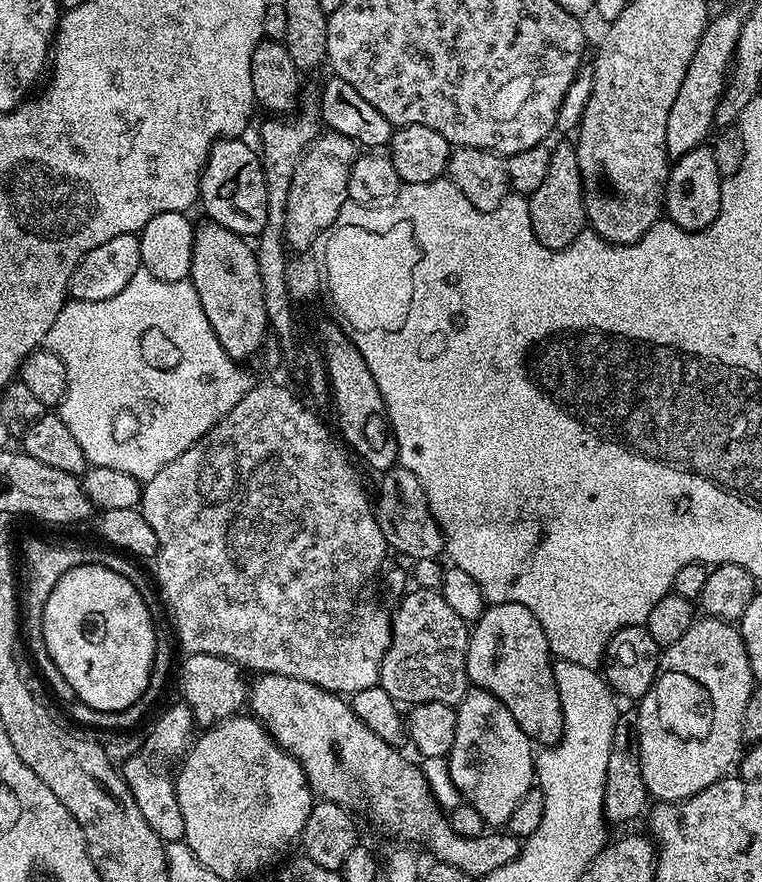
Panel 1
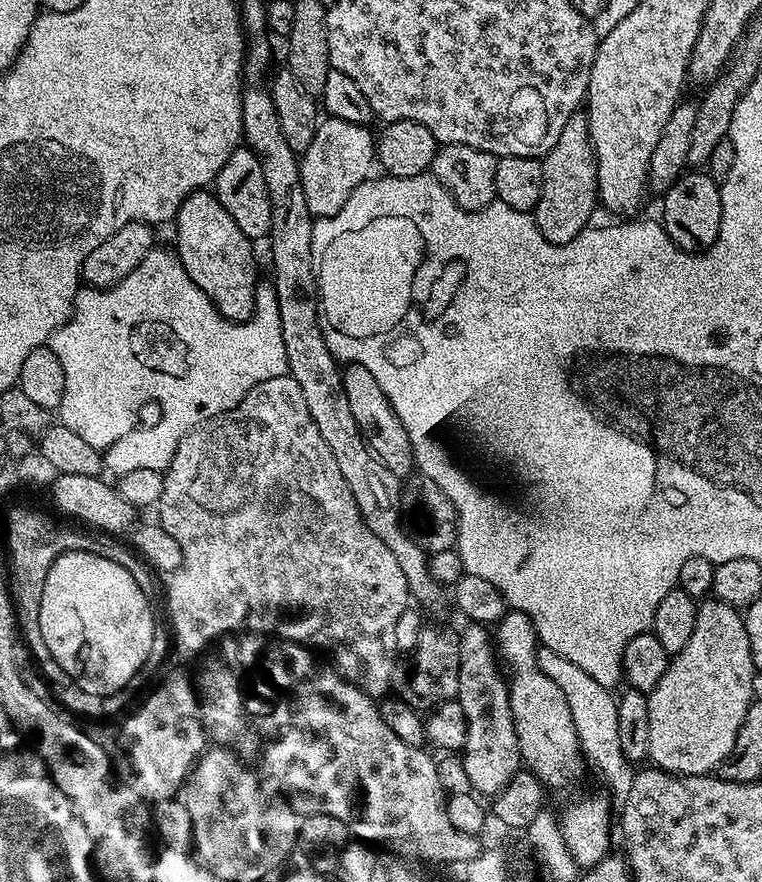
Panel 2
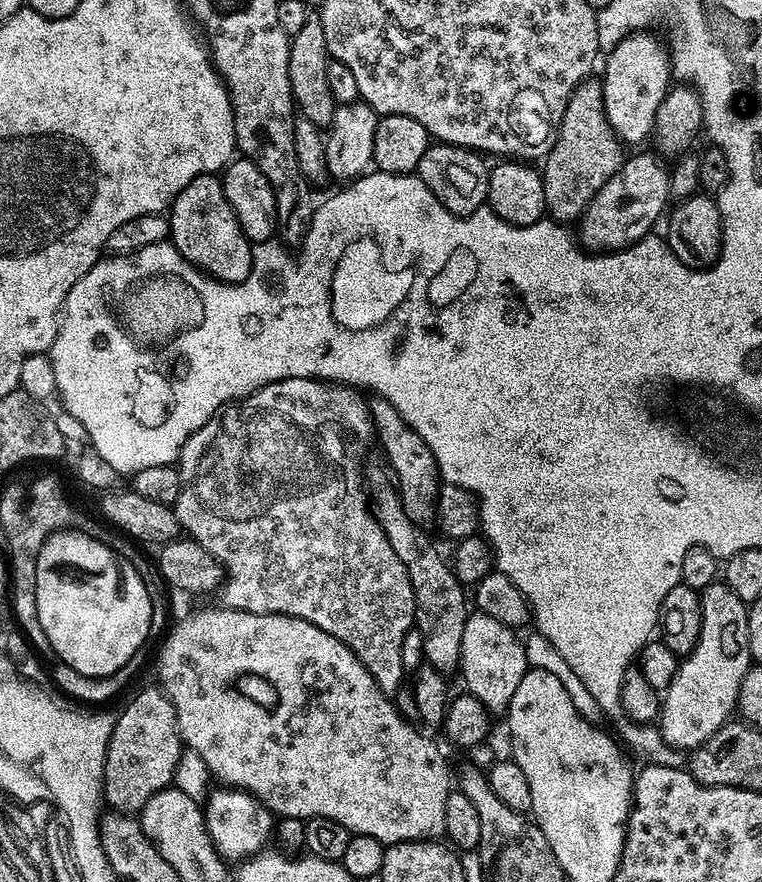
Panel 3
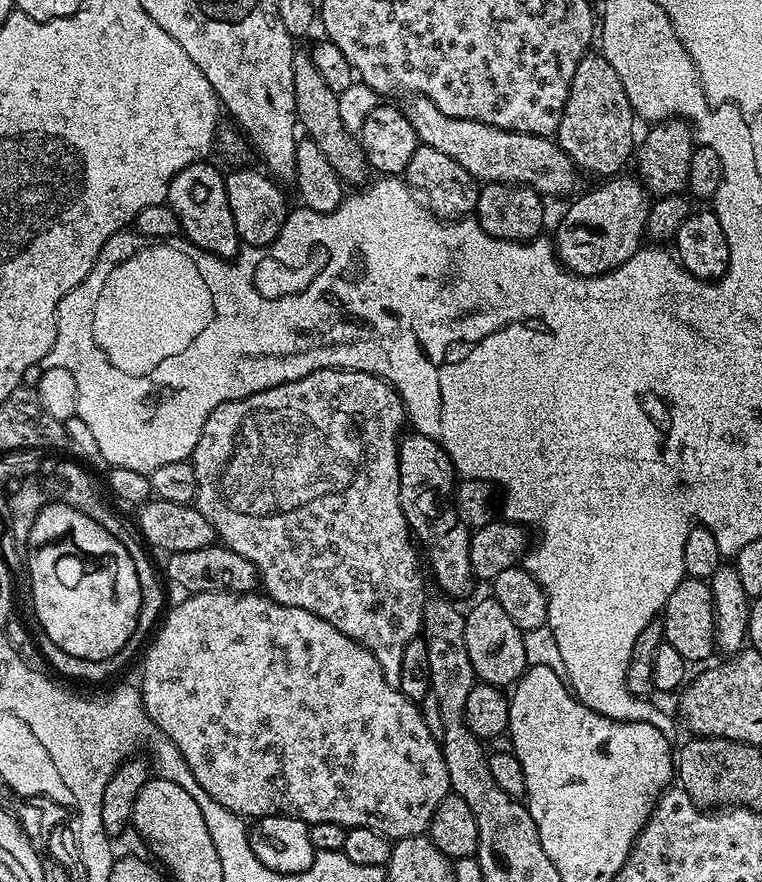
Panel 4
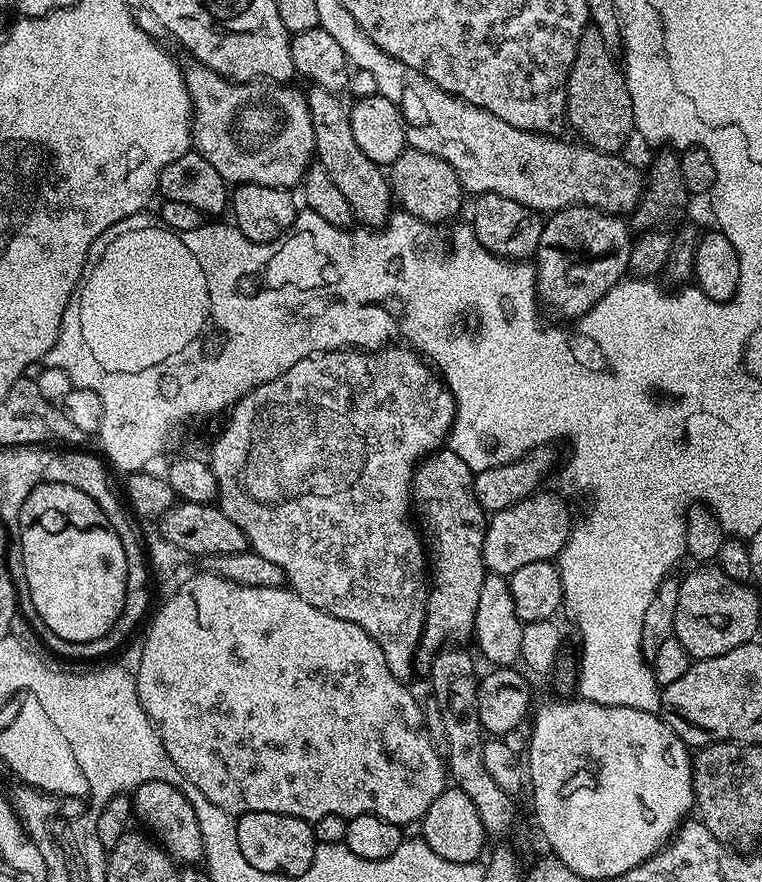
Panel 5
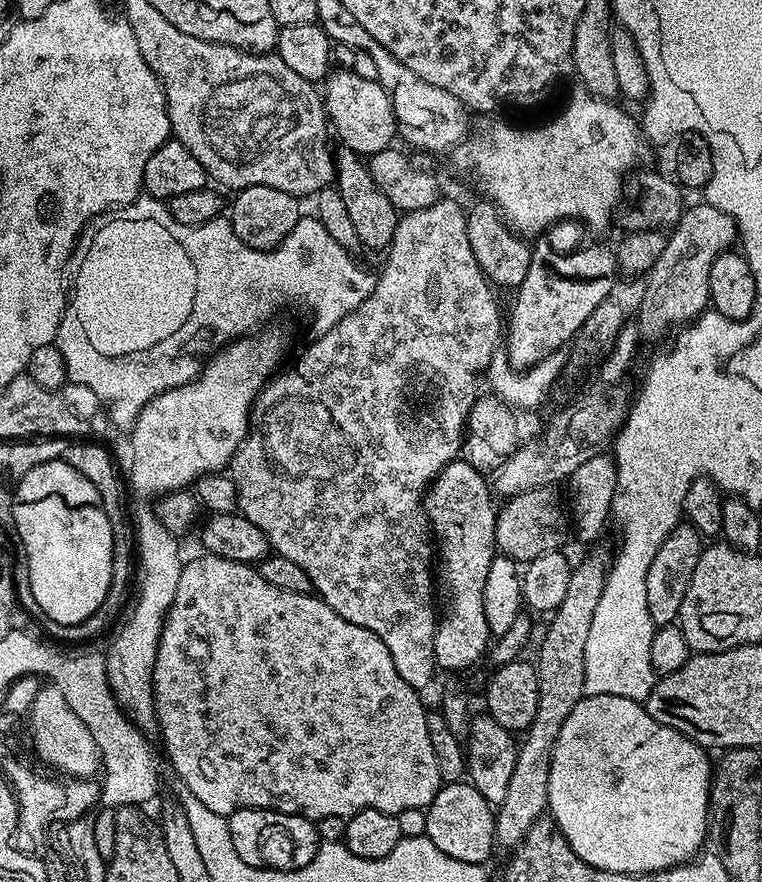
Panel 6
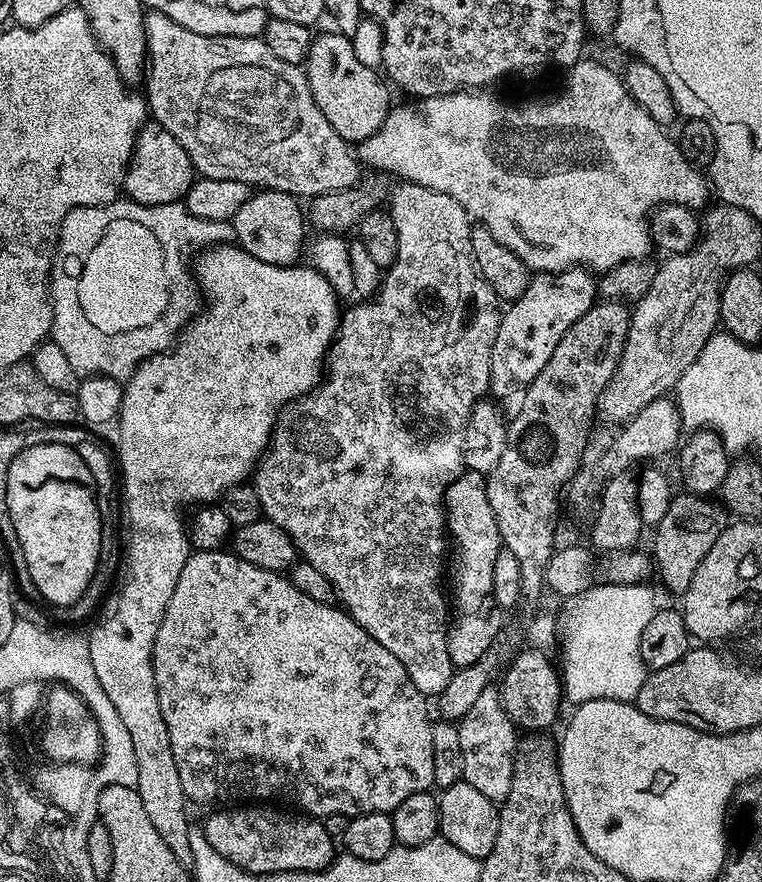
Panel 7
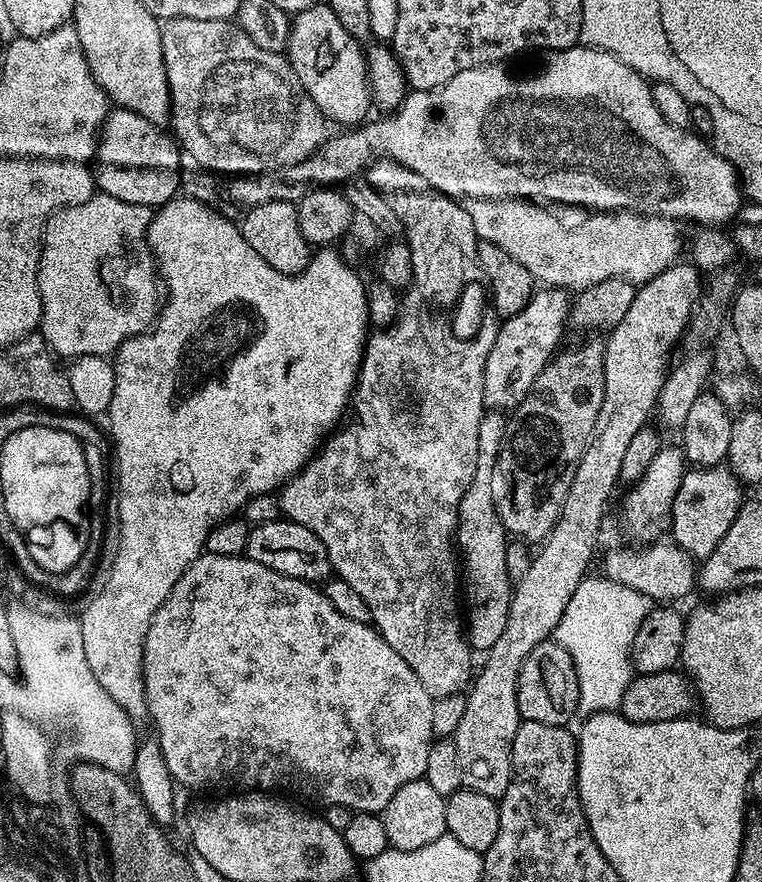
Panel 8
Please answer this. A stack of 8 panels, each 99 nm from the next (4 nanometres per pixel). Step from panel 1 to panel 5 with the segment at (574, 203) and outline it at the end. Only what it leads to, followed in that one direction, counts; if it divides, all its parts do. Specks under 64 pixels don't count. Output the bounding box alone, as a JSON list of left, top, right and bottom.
[566,26,634,154]

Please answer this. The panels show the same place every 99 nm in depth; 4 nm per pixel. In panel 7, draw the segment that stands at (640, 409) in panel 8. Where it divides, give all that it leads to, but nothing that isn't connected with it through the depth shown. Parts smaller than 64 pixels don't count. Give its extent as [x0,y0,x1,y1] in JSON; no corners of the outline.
[458,686,518,802]

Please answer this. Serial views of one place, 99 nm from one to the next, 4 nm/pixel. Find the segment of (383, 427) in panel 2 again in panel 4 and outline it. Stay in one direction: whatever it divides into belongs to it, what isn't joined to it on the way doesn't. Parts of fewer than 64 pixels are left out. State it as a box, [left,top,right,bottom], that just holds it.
[398,430,474,597]

